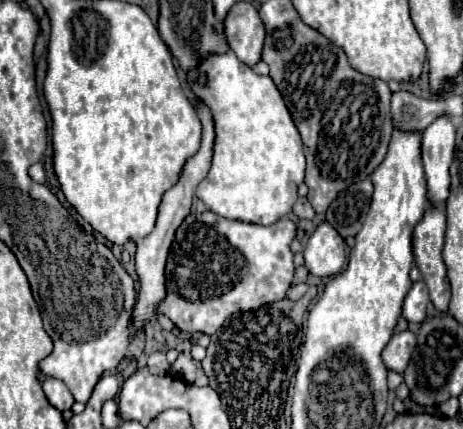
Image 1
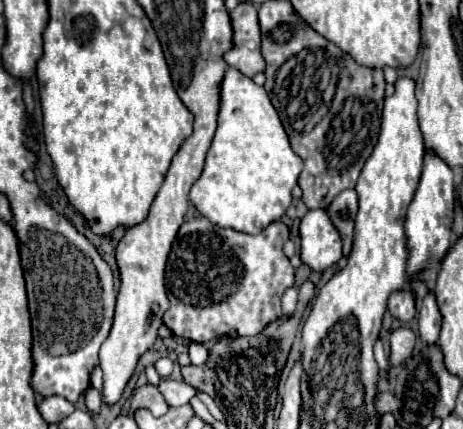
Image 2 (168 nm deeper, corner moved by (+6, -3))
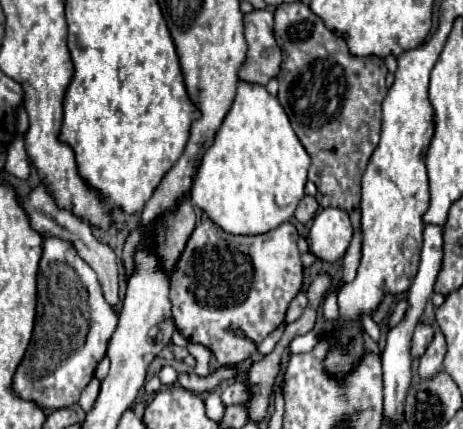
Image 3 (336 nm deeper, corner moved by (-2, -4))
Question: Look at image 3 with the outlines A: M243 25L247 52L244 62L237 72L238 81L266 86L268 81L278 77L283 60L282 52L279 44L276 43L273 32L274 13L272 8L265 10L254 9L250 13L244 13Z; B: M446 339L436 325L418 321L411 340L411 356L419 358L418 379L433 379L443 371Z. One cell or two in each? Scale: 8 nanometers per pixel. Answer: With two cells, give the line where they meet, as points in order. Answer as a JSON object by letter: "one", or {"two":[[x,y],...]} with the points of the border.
{"A":"one","B":{"two":[[437,330],[427,345],[425,352],[418,357]]}}

